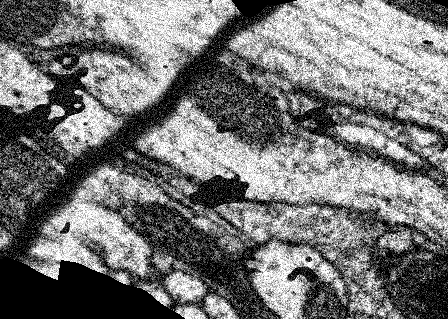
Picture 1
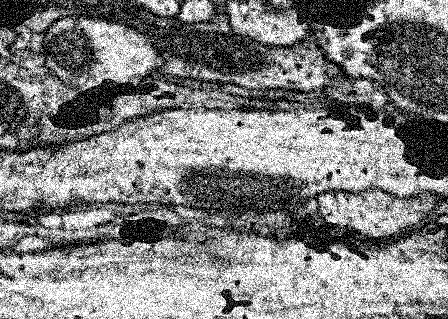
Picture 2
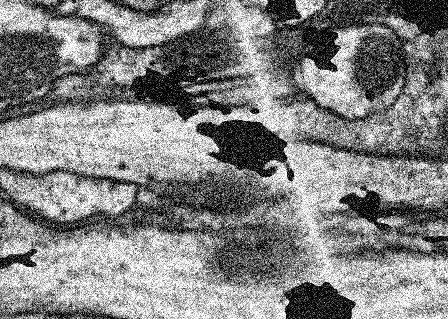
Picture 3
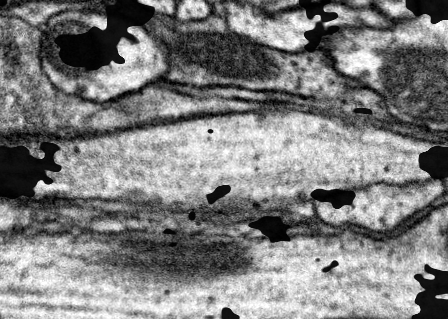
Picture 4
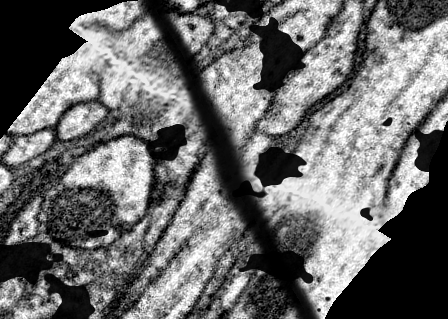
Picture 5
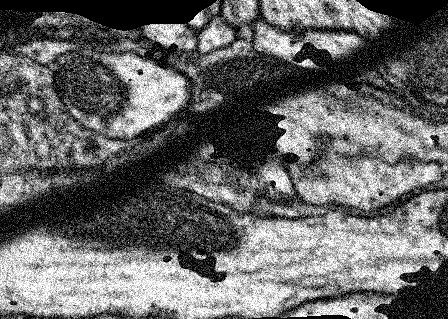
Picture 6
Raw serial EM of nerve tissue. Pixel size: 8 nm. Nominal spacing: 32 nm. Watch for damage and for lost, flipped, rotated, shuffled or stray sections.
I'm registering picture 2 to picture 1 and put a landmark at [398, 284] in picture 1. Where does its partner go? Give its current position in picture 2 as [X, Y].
[11, 96]

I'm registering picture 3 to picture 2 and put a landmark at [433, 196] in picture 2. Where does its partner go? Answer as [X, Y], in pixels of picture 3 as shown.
[1, 173]

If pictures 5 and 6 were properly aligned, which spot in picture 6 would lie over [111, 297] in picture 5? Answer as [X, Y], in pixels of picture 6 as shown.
[48, 167]

